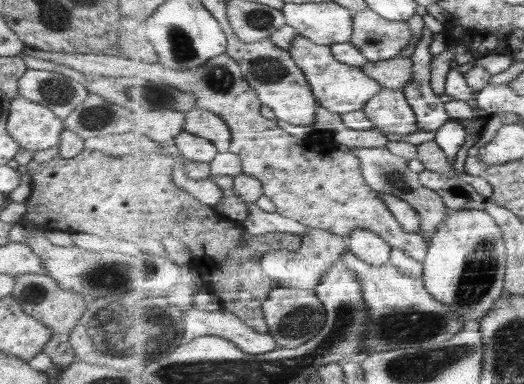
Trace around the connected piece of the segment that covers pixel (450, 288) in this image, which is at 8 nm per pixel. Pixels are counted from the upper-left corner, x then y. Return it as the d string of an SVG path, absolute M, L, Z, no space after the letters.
M453 210L453 215L441 225L439 233L430 240L430 251L424 261L426 267L424 281L435 299L443 303L465 329L480 328L487 315L495 310L506 294L506 275L508 272L507 241L503 227L487 210Z

